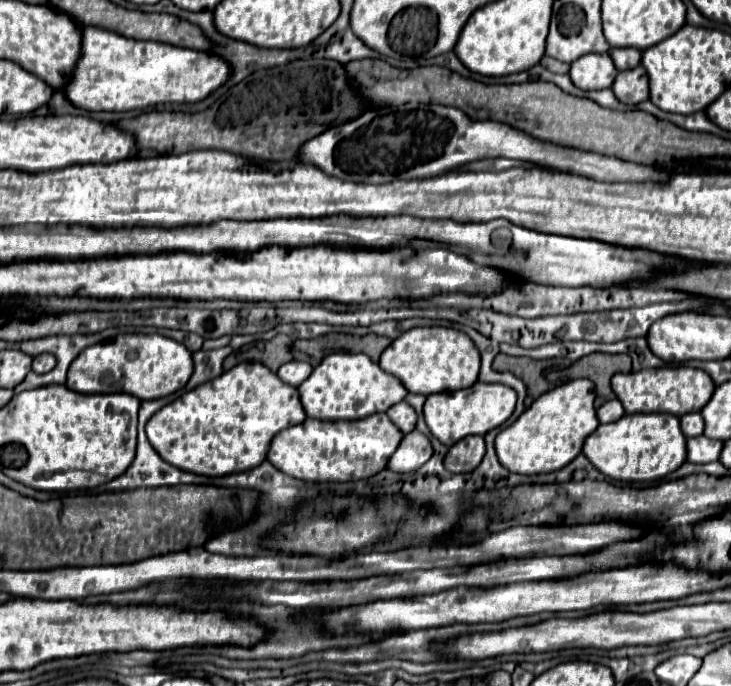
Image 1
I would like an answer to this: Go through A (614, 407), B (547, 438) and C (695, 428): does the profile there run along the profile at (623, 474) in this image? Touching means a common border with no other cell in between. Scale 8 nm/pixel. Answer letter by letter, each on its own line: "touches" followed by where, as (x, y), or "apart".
A: touches (614, 420)
B: touches (587, 436)
C: touches (681, 429)

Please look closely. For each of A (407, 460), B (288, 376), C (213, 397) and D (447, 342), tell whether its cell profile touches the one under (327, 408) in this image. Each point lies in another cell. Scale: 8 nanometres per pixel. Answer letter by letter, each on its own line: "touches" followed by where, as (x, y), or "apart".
A: apart
B: touches (307, 377)
C: touches (301, 403)
D: touches (393, 376)

